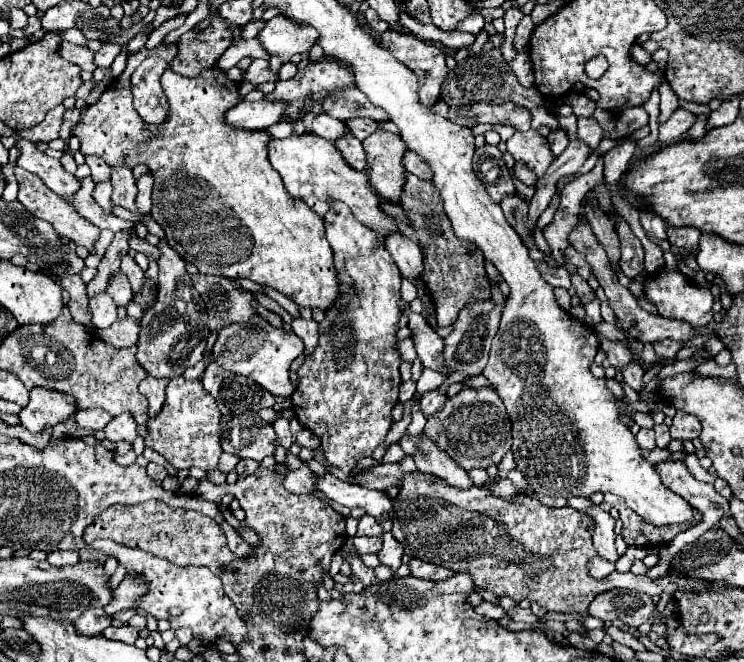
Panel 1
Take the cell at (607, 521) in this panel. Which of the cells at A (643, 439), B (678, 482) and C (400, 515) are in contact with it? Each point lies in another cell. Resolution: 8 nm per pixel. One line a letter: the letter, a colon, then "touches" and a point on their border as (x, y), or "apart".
A: apart
B: apart
C: touches (591, 531)

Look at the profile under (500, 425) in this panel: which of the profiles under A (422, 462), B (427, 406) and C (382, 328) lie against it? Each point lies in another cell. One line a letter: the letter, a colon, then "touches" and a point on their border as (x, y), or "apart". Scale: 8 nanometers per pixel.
A: touches (445, 450)
B: touches (439, 408)
C: apart

